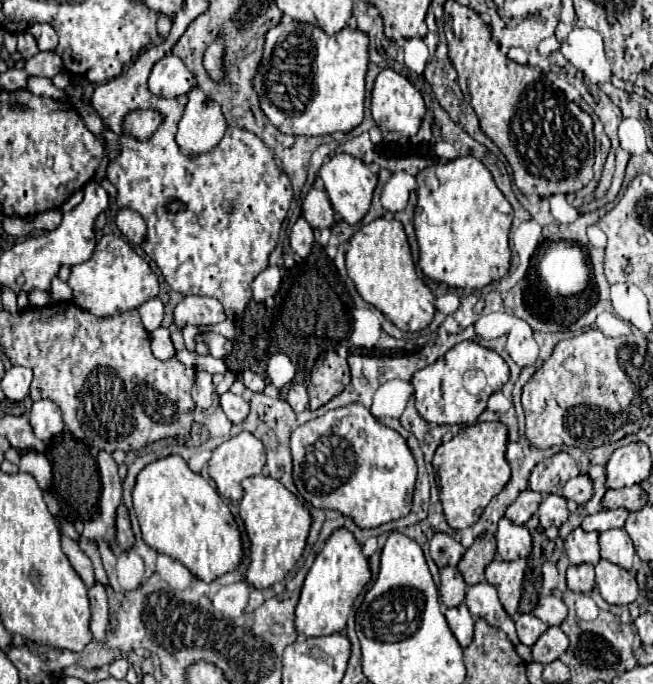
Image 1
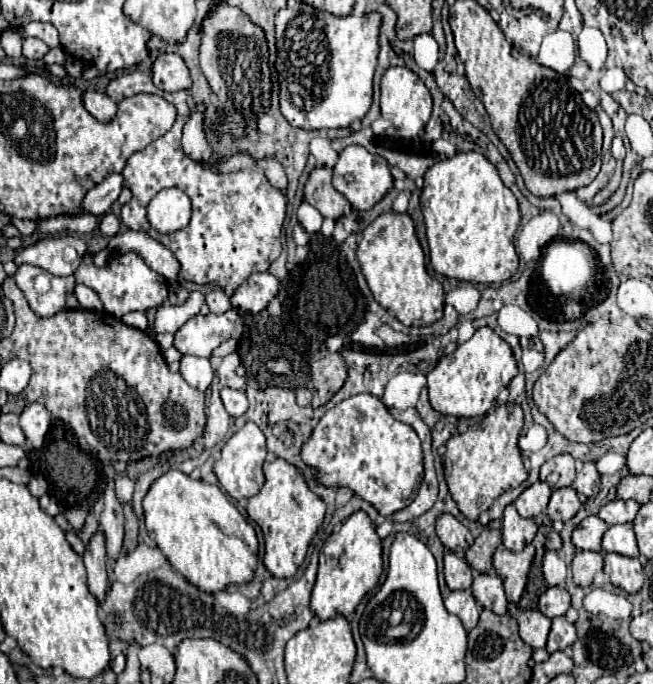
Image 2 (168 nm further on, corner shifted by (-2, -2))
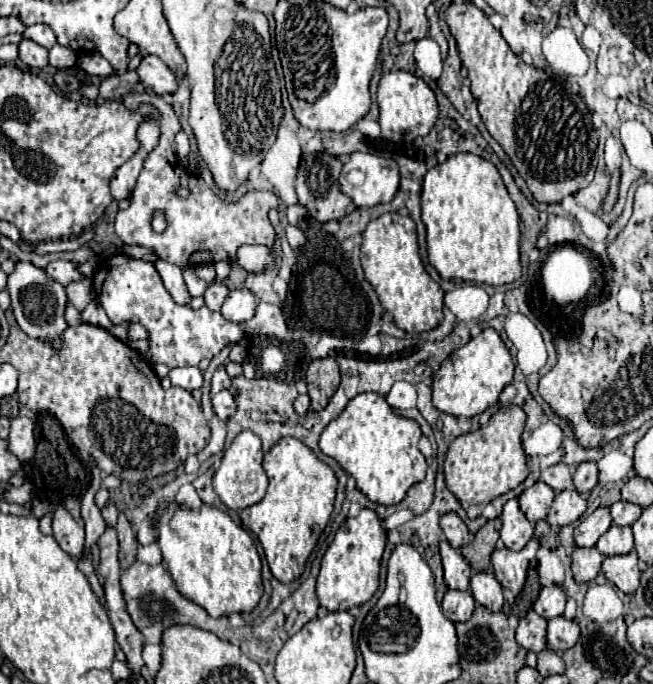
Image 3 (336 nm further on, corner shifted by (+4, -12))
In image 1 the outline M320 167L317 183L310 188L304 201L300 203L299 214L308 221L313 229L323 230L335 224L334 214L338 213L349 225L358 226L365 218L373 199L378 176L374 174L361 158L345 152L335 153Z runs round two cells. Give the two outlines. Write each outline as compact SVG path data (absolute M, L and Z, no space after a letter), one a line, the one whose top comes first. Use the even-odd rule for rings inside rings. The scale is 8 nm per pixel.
M345 152L335 153L320 167L318 180L323 185L335 213L349 225L358 226L365 218L373 199L374 188L378 184L378 176L374 174L361 158L355 158Z
M322 184L310 188L304 201L300 203L299 214L308 221L313 229L323 230L335 224L335 210Z

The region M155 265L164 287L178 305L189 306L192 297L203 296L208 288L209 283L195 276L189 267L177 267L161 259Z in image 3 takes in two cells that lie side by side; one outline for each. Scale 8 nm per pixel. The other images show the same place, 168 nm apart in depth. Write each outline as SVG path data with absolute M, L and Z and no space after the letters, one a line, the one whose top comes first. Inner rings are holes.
M158 259L155 262L156 270L160 274L160 278L172 296L174 302L178 305L189 306L192 296L183 277L183 268L168 263L166 260Z
M189 267L183 268L183 277L192 297L201 297L204 295L206 288L208 288L208 282L195 276L193 270Z

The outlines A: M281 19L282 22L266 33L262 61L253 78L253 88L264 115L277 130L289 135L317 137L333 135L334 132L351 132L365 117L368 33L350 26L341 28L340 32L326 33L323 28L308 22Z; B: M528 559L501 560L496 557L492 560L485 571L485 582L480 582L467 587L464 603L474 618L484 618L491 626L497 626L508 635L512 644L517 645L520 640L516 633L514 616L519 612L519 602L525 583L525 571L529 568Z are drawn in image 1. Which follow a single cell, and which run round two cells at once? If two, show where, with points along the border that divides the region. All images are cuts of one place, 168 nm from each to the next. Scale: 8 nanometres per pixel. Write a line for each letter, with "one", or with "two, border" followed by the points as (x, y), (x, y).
A: one
B: two, border (485, 581), (496, 589), (499, 602), (513, 617)

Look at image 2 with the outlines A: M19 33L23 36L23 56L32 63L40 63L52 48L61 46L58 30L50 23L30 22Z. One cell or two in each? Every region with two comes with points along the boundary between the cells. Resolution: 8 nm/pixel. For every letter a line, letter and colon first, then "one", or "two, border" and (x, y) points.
A: two, border (23, 37), (35, 36), (51, 48)

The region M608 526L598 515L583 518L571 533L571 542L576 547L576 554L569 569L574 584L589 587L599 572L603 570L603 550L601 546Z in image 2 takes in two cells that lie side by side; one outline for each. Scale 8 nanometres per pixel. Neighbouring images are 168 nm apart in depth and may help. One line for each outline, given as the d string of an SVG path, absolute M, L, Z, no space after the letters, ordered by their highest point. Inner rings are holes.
M598 515L583 518L571 533L571 542L578 550L603 553L601 542L608 526Z
M578 550L575 553L569 574L573 577L574 584L587 588L603 570L603 553L589 550Z

